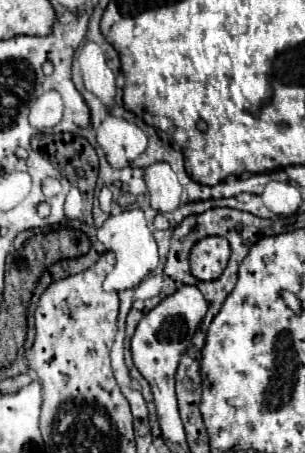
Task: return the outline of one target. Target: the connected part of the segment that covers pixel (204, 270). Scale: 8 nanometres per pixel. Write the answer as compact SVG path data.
M207 236L195 242L189 254L191 274L203 282L219 278L227 266L229 252L229 242L223 236Z

